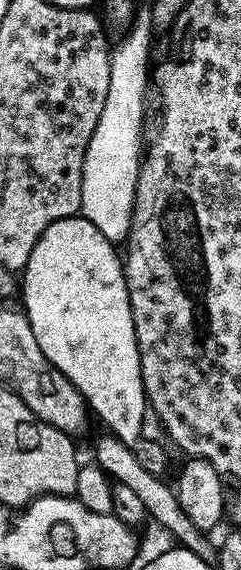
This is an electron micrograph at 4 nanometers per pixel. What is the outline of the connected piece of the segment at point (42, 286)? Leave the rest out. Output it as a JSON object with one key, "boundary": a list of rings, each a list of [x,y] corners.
{"boundary":[[[77,214],[75,216],[68,216],[64,220],[59,220],[58,222],[54,222],[50,226],[46,226],[46,230],[37,238],[36,245],[34,246],[34,250],[30,250],[30,258],[26,262],[26,266],[22,269],[22,276],[24,276],[24,284],[22,280],[22,292],[24,288],[24,304],[22,303],[22,311],[25,316],[28,317],[28,321],[30,322],[30,330],[34,330],[34,338],[38,340],[38,346],[42,350],[42,354],[46,354],[46,358],[51,364],[61,372],[61,374],[71,382],[73,386],[80,392],[80,395],[84,397],[84,403],[87,405],[89,409],[94,413],[94,416],[97,416],[98,419],[101,420],[102,423],[105,424],[105,429],[113,430],[117,429],[122,434],[126,434],[126,439],[133,440],[135,445],[140,444],[142,437],[145,435],[144,432],[144,411],[147,413],[149,411],[150,405],[148,402],[148,397],[144,395],[144,383],[142,382],[142,374],[140,373],[140,351],[138,350],[138,346],[136,345],[136,331],[134,330],[134,318],[132,317],[132,307],[130,306],[130,298],[128,297],[128,284],[124,280],[124,266],[121,260],[121,257],[116,256],[117,249],[114,247],[112,243],[108,241],[102,234],[98,234],[98,230],[94,227],[89,220],[84,219],[83,215]]]}

